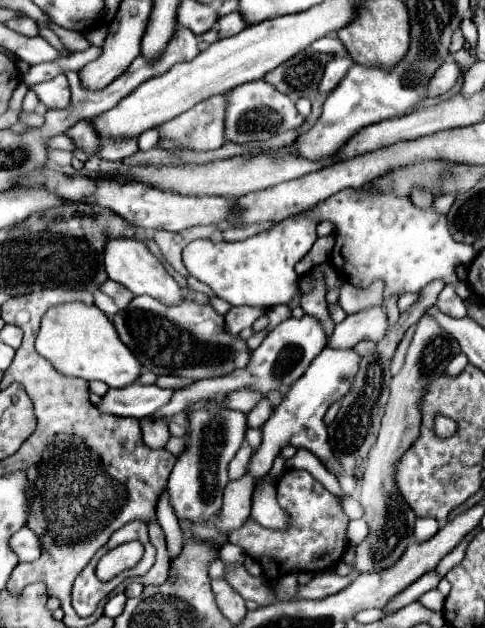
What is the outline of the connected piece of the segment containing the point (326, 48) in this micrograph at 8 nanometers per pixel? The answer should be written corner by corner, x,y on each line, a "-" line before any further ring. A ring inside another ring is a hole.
325,36
325,38
319,38
315,40
311,46
309,46
311,52
325,52
325,54
337,54
337,56
345,56
347,50
343,46
343,42
337,38
337,36

